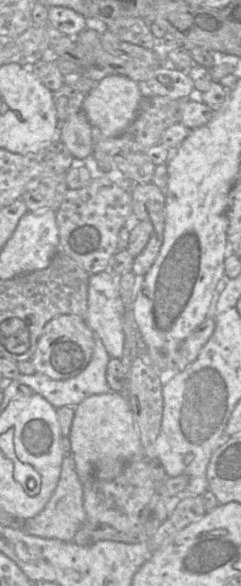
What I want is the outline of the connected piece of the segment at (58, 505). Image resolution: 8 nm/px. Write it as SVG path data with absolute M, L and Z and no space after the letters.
M64 457L58 484L50 500L38 515L24 521L22 531L31 536L37 536L43 539L71 542L77 530L82 527L85 521L83 489L75 470L75 462L73 457Z

